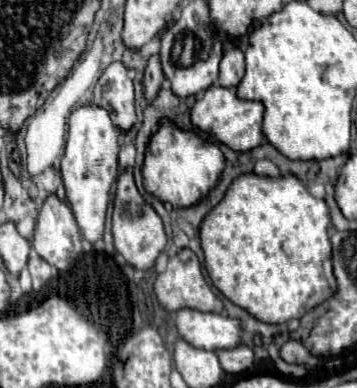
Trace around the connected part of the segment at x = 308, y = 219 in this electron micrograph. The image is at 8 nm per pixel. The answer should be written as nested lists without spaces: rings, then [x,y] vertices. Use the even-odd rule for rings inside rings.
[[[243,174],[231,182],[223,200],[199,224],[199,240],[205,254],[205,268],[215,288],[233,304],[245,308],[261,322],[279,324],[301,318],[307,308],[317,306],[335,292],[329,244],[329,206],[307,192],[293,174],[277,178]]]

